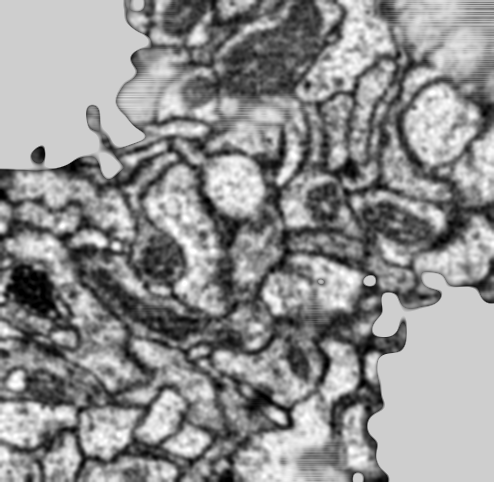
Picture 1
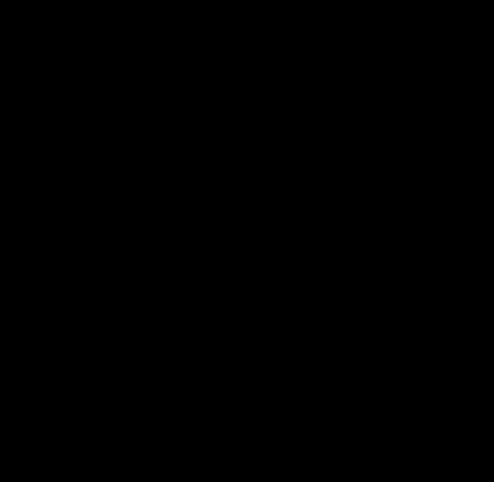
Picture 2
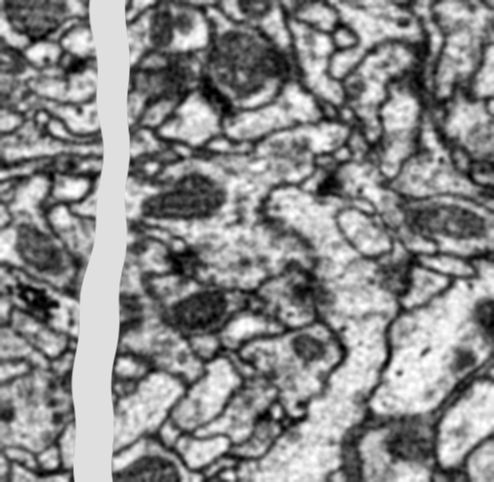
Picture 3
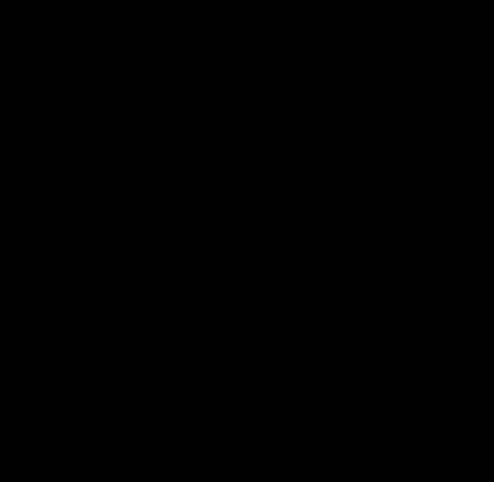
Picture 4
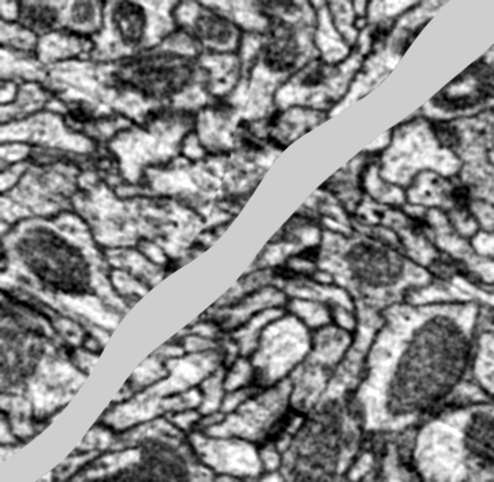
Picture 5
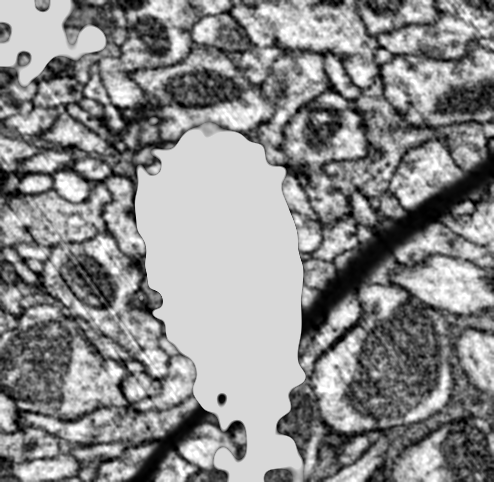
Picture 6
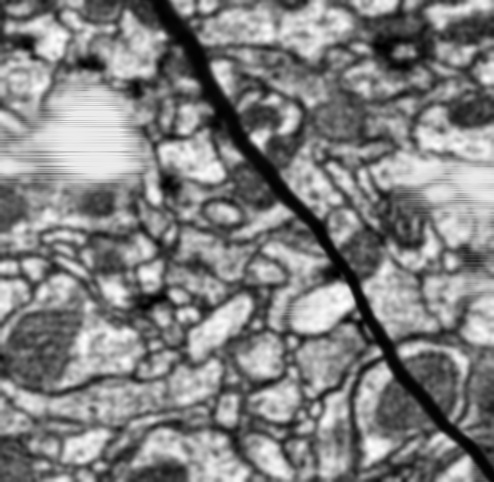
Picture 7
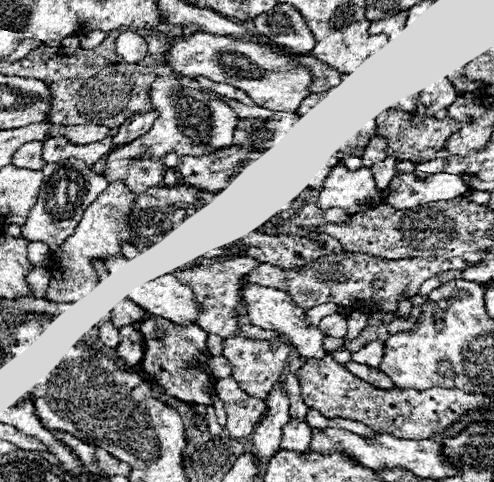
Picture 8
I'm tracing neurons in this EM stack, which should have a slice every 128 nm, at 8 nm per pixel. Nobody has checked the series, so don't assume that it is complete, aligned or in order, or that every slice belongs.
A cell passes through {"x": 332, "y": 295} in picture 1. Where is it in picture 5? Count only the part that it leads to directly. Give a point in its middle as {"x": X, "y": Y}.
{"x": 457, "y": 290}

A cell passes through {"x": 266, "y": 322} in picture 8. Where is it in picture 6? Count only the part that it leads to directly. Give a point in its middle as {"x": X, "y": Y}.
{"x": 188, "y": 373}

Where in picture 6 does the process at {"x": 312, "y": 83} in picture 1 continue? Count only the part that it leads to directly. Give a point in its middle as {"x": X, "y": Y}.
{"x": 386, "y": 2}

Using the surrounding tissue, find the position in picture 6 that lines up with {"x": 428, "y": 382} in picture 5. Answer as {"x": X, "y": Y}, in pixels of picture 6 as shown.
{"x": 406, "y": 379}

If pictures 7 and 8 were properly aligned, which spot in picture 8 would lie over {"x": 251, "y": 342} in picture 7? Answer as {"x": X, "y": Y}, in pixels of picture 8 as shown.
{"x": 262, "y": 350}

